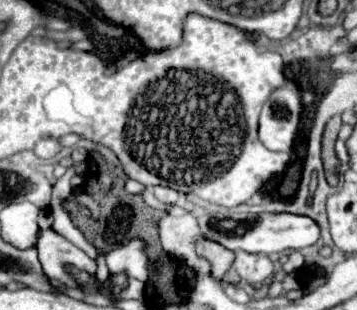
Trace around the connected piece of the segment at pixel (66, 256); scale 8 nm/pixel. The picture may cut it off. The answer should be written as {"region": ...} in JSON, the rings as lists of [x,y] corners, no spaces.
{"region":[[[47,213],[39,215],[41,225],[41,237],[37,241],[39,261],[43,265],[43,271],[49,279],[55,279],[67,287],[79,289],[79,283],[73,273],[67,271],[67,267],[75,267],[77,271],[85,271],[89,275],[97,273],[97,263],[89,259],[81,249],[77,249],[73,243],[63,239],[59,233],[55,233],[49,225],[53,223],[53,217]]]}

